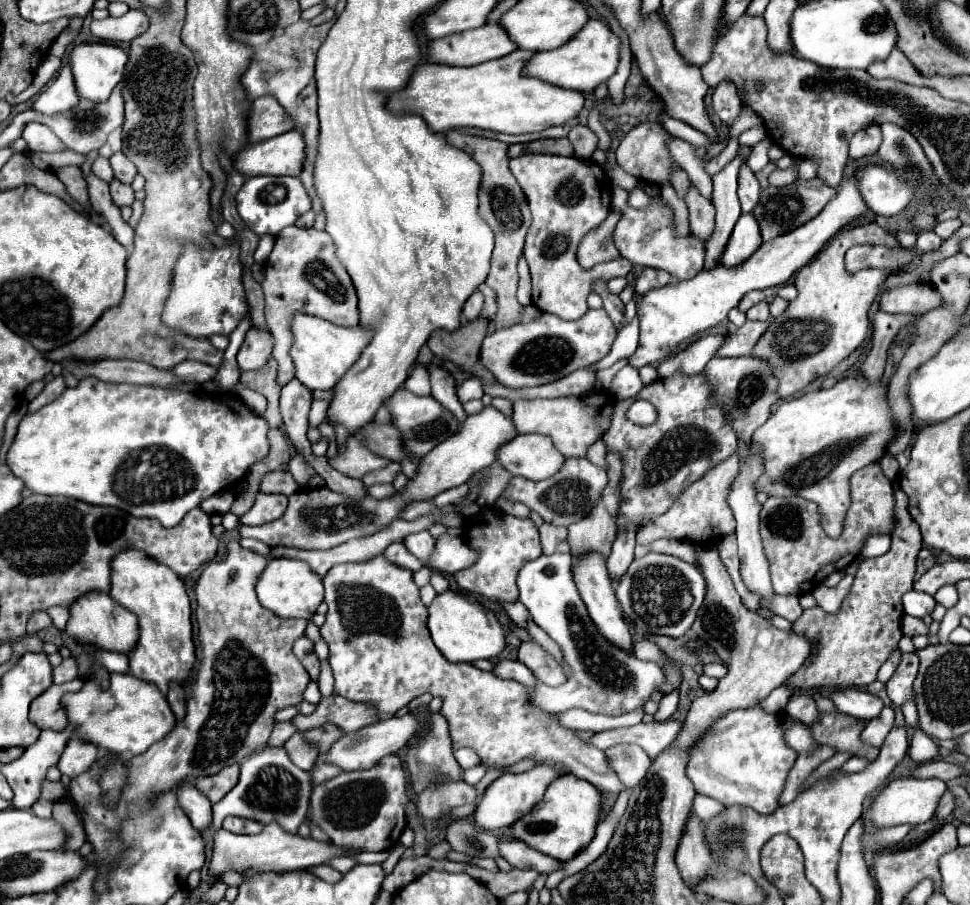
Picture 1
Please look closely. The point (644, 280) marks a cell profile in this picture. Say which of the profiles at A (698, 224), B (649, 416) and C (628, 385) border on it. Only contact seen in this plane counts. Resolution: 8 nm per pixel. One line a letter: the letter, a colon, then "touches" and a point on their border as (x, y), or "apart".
A: apart
B: apart
C: apart

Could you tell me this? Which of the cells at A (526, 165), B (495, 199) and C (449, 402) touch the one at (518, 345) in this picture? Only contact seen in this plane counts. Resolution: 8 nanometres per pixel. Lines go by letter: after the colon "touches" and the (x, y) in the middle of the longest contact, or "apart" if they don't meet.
A: touches (562, 318)
B: touches (508, 326)
C: apart

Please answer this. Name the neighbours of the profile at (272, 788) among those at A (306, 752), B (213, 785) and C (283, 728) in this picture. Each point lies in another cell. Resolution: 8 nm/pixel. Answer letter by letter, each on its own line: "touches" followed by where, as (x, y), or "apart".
A: touches (292, 761)
B: touches (231, 787)
C: touches (275, 745)

